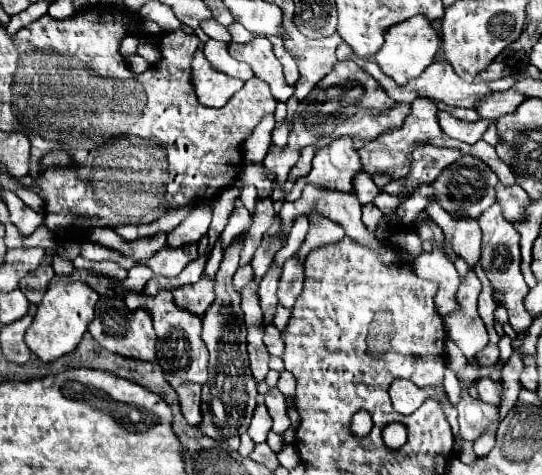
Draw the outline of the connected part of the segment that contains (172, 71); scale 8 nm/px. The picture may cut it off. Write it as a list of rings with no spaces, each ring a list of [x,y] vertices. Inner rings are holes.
[[[182,30],[166,32],[160,36],[158,46],[162,60],[150,66],[146,72],[136,74],[136,84],[144,88],[144,112],[136,120],[140,136],[156,140],[164,152],[168,152],[168,192],[160,196],[160,206],[166,210],[182,208],[194,204],[194,198],[214,200],[224,188],[234,184],[242,170],[242,146],[252,134],[258,122],[266,114],[274,114],[276,98],[272,96],[268,84],[260,78],[252,78],[236,92],[222,108],[208,108],[196,100],[190,76],[190,60],[198,48],[198,38]],[[180,176],[180,184],[176,184]]]

